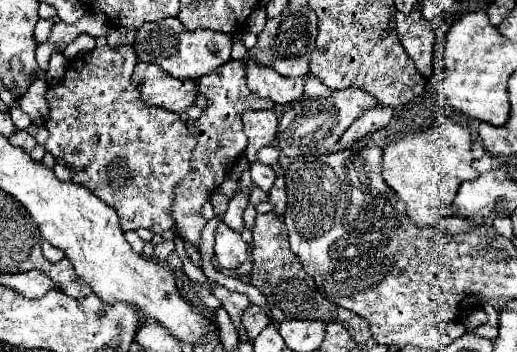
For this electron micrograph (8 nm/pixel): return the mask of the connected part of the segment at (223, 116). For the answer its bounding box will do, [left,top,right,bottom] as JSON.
[173,59,275,247]

